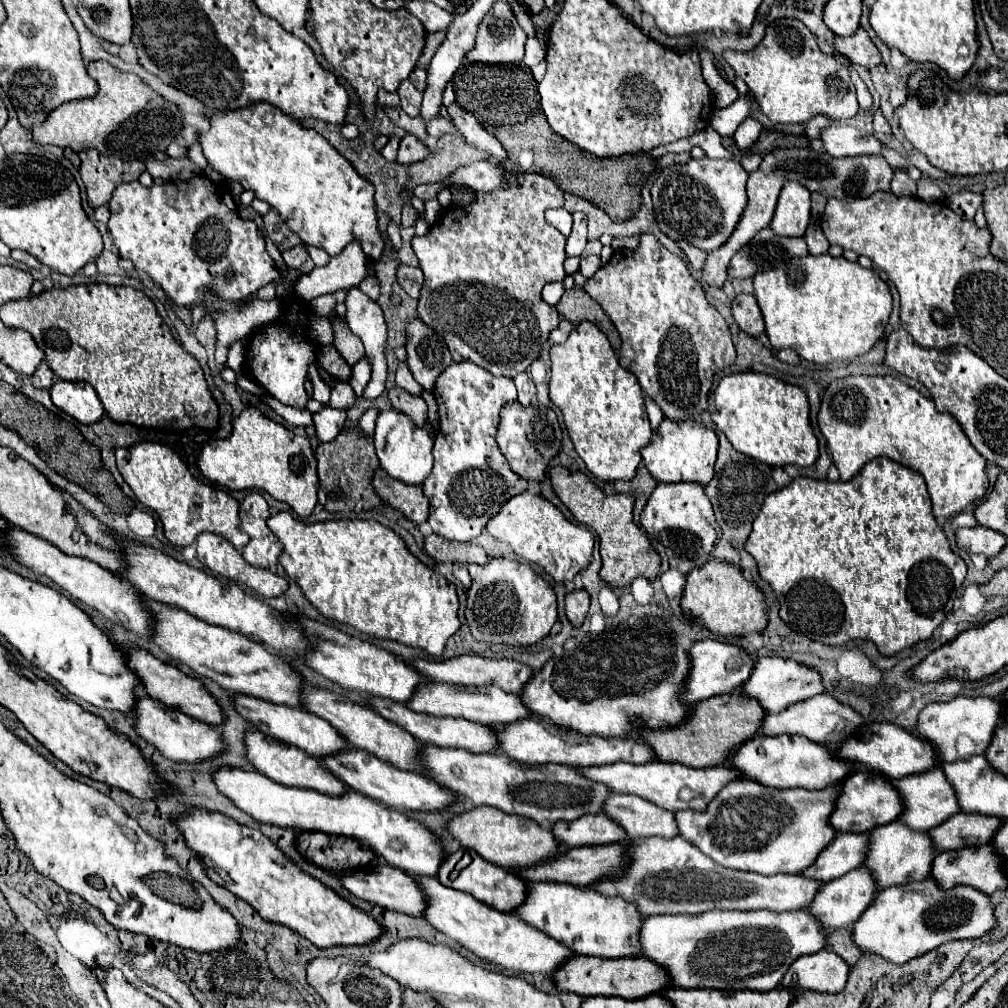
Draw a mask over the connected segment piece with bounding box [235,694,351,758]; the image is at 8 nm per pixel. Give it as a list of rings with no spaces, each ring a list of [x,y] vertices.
[[[245,694],[235,696],[235,708],[257,730],[261,730],[261,732],[265,732],[265,734],[269,734],[273,738],[285,740],[287,744],[293,744],[293,746],[305,750],[307,754],[311,754],[315,758],[317,756],[327,756],[329,752],[341,752],[341,748],[351,748],[349,742],[327,720],[307,712],[305,708],[279,706],[279,704],[273,704],[273,702],[261,700],[261,698],[253,698],[253,696],[245,696]]]

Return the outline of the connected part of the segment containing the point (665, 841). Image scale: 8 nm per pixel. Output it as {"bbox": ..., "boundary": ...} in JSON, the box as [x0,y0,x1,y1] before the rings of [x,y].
{"bbox":[591,838,821,916],"boundary":[[[641,838],[629,846],[631,866],[617,880],[601,880],[591,888],[609,896],[623,896],[639,906],[645,916],[653,914],[701,914],[707,910],[803,910],[819,888],[821,880],[809,880],[803,874],[761,876],[753,872],[729,870],[705,856],[685,838]]]}

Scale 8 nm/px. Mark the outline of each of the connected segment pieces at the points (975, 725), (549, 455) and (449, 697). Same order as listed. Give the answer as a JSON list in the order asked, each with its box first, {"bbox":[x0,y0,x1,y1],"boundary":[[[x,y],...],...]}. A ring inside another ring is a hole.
[{"bbox":[917,696,1007,762],"boundary":[[[957,696],[955,700],[949,700],[949,702],[927,704],[925,710],[919,714],[919,732],[917,734],[933,744],[933,748],[939,752],[941,762],[953,762],[953,760],[963,758],[957,748],[961,736],[969,736],[969,740],[975,746],[973,754],[983,754],[993,738],[995,728],[1001,722],[1005,722],[1005,708],[1007,708],[1007,704],[1003,700],[989,698],[989,696],[975,696],[975,698]]]},{"bbox":[497,402,561,482],"boundary":[[[509,402],[501,410],[497,444],[515,474],[529,482],[543,482],[549,462],[561,450],[561,428],[557,414],[547,406],[521,406],[519,402]]]},{"bbox":[407,682,531,726],"boundary":[[[429,682],[421,688],[417,688],[417,694],[413,696],[411,702],[407,702],[411,710],[433,714],[433,716],[455,716],[455,718],[465,718],[481,724],[491,724],[491,726],[505,726],[513,724],[517,720],[531,718],[531,710],[525,708],[521,698],[517,694],[507,694],[497,686],[455,686],[455,684],[439,684],[439,682]]]}]

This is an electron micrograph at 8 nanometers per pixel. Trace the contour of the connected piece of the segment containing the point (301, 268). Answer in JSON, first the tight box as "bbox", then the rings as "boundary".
{"bbox":[283,244,315,274],"boundary":[[[303,244],[287,250],[287,252],[283,254],[283,260],[285,260],[285,264],[287,264],[291,270],[301,272],[301,274],[309,274],[309,272],[313,270],[313,266],[315,266],[313,260],[309,258],[309,254],[307,254],[307,250],[305,250]]]}

